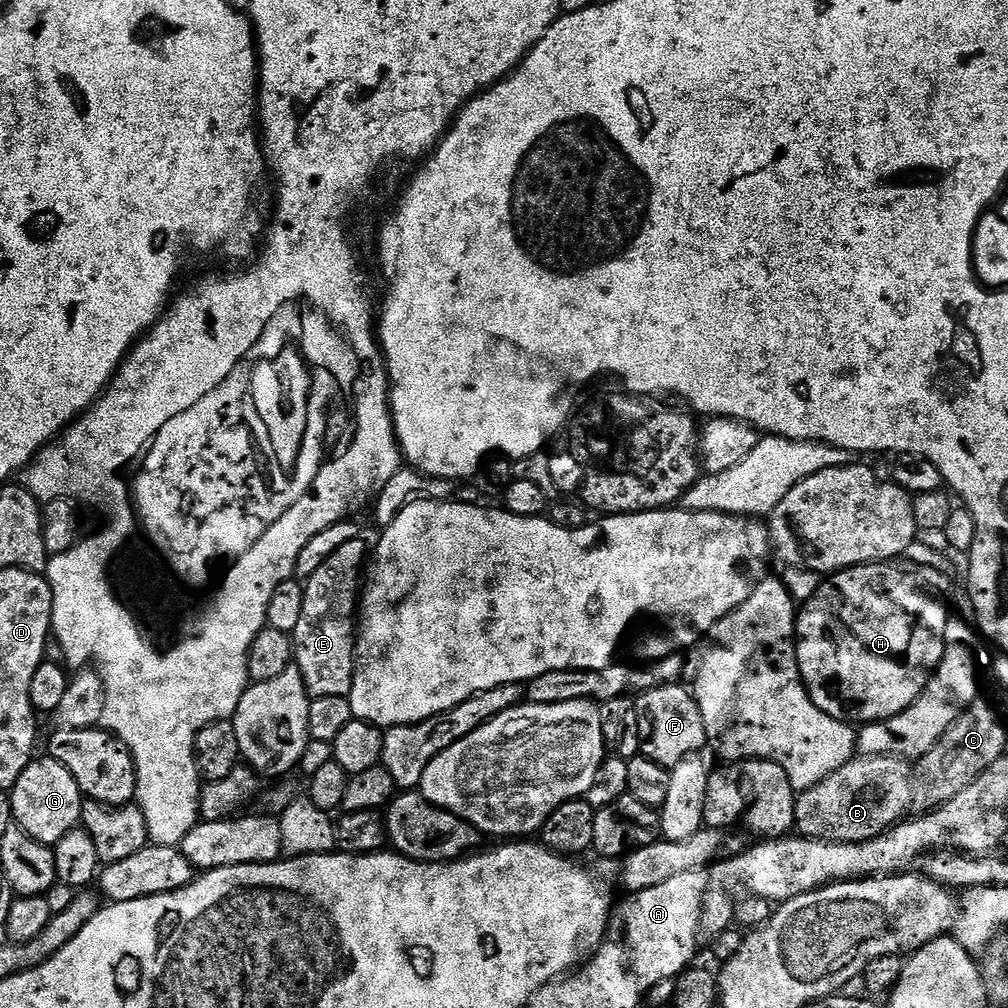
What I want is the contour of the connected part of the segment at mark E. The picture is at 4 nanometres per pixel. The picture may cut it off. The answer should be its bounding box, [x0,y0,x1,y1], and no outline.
[290,538,370,698]

